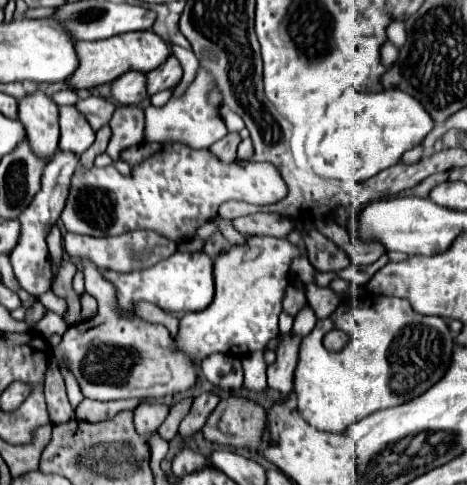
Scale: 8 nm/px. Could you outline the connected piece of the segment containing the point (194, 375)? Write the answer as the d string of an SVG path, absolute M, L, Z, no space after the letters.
M84 257L84 259L80 259L80 263L82 263L82 273L84 273L84 281L86 281L86 293L96 297L98 313L96 313L96 317L92 317L88 321L72 325L64 333L62 343L56 351L56 357L60 359L64 355L68 359L70 369L76 375L84 397L98 399L98 401L110 401L110 399L148 399L148 401L152 401L152 399L162 399L168 395L178 395L178 393L190 391L198 383L198 377L200 377L198 365L192 361L192 357L188 357L184 351L180 351L176 341L170 339L168 329L164 325L148 323L140 317L120 315L114 305L114 287L102 279L98 267L90 259Z

